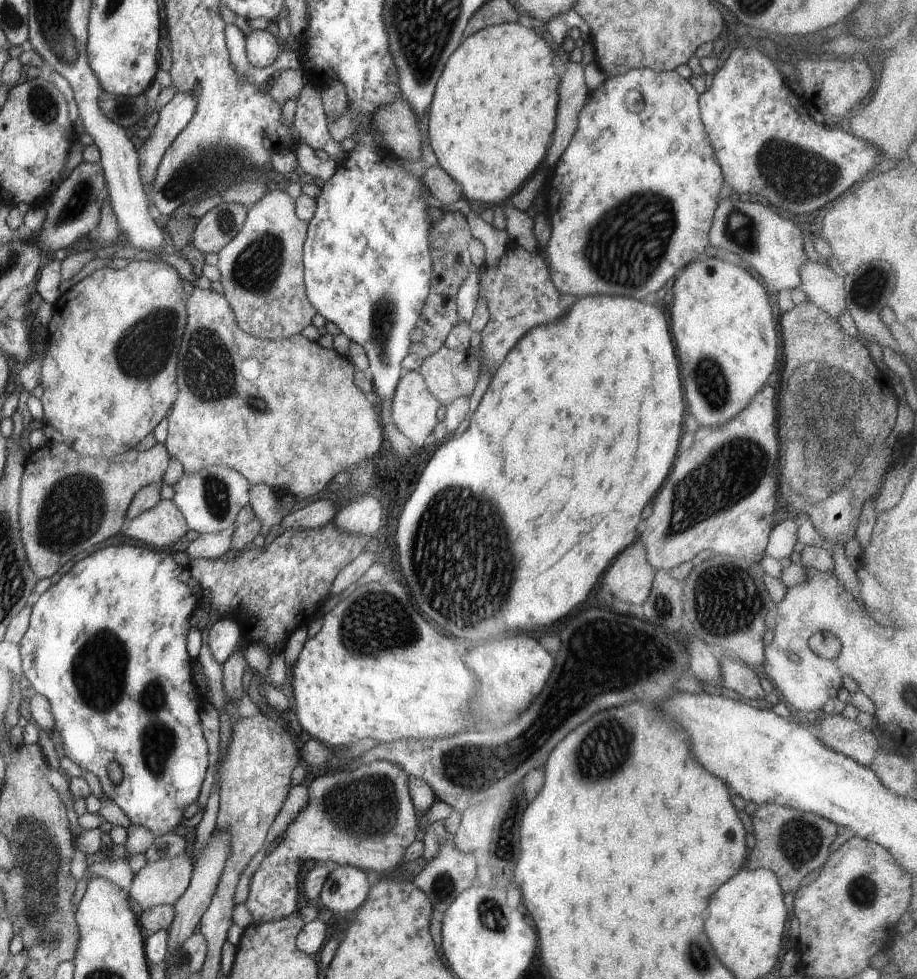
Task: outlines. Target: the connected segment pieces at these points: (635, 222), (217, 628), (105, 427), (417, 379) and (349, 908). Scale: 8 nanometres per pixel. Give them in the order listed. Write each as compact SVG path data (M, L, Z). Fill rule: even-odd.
M632 69L627 73L614 75L607 78L595 91L590 92L587 101L580 109L578 126L573 134L570 144L566 147L564 154L558 159L557 164L551 170L548 178L550 182L550 205L546 208L547 217L551 220L551 238L544 251L539 249L545 258L554 286L561 294L576 294L576 296L588 296L588 294L620 294L642 300L646 294L660 290L666 281L678 273L688 263L704 256L704 248L709 244L709 230L713 221L713 214L718 203L718 194L724 184L723 170L718 162L716 151L711 140L707 137L702 119L700 118L699 94L689 79L685 79L676 69L657 73L652 69ZM628 92L640 92L642 94L643 110L628 109ZM622 266L630 266L632 272L638 272L634 276L634 284L622 284L616 280L616 270Z
M232 616L222 617L210 628L208 642L211 653L218 663L226 662L226 659L239 647L241 634L241 626Z
M146 258L139 261L130 260L128 266L121 270L111 269L110 267L96 270L64 292L58 299L57 304L54 305L54 314L48 326L49 333L42 363L40 385L44 389L44 395L41 398L44 409L43 423L54 426L62 433L65 448L74 449L80 455L111 457L134 449L141 440L144 440L148 434L153 432L162 418L166 416L166 412L170 410L178 398L176 366L178 364L180 342L187 323L187 296L184 293L182 280L183 278L180 277L176 268L164 261L151 261Z
M420 370L407 371L399 378L397 389L391 404L390 420L399 428L404 436L418 449L431 440L434 426L438 424L436 412L441 402L428 390L426 381Z
M350 865L334 869L326 878L322 892L321 906L334 913L354 912L366 900L369 893L368 876L364 870Z

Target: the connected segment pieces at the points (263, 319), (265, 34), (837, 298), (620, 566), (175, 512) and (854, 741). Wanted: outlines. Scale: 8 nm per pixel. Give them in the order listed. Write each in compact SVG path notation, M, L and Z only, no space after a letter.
M276 189L265 196L263 196L252 210L248 211L247 217L245 218L242 228L238 231L238 234L220 250L218 253L218 270L221 272L221 283L223 284L224 292L223 295L226 297L226 300L230 303L230 306L235 312L235 317L237 318L238 326L244 332L247 332L249 335L259 339L272 339L276 341L278 339L284 340L289 336L294 336L300 334L306 326L310 326L313 322L314 315L317 313L317 310L314 308L314 305L310 302L310 299L307 297L307 292L304 284L304 263L303 263L303 246L307 237L307 228L308 223L306 221L300 220L295 213L295 199L290 197L288 193L283 189Z
M254 29L247 36L247 59L252 66L264 68L278 58L281 54L281 46L276 41L274 29Z
M808 258L800 267L802 289L816 306L825 310L832 319L838 320L847 308L845 279L840 277L828 265Z
M634 542L614 558L602 582L608 584L612 598L643 604L651 591L655 572L648 562L645 544Z
M164 499L127 522L122 534L154 548L174 544L189 530L182 511L171 499Z
M819 714L820 724L814 727L823 745L837 753L845 754L864 766L870 767L879 751L877 736L873 731L862 728L856 719L839 715Z

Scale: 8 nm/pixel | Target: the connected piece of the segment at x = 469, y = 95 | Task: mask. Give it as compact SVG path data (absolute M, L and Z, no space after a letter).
M520 22L500 23L499 25L490 25L469 37L463 38L458 48L448 57L441 77L435 86L432 102L430 103L430 118L428 120L428 134L430 146L438 159L438 166L442 167L454 180L461 184L463 196L469 202L476 200L482 204L504 204L504 200L518 191L520 186L524 186L532 176L542 167L542 162L548 152L553 132L556 126L557 106L559 103L559 84L560 79L554 68L554 56L556 52L549 40L536 30L524 26Z

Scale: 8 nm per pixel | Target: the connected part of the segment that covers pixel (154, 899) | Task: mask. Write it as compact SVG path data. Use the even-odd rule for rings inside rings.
M184 852L174 858L146 863L127 891L143 911L158 905L173 905L188 888L192 874L193 858Z

